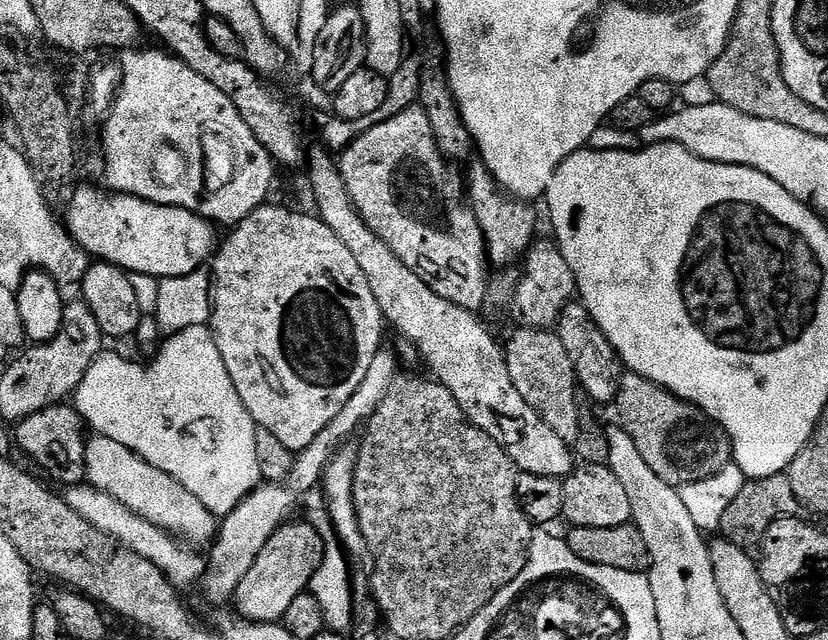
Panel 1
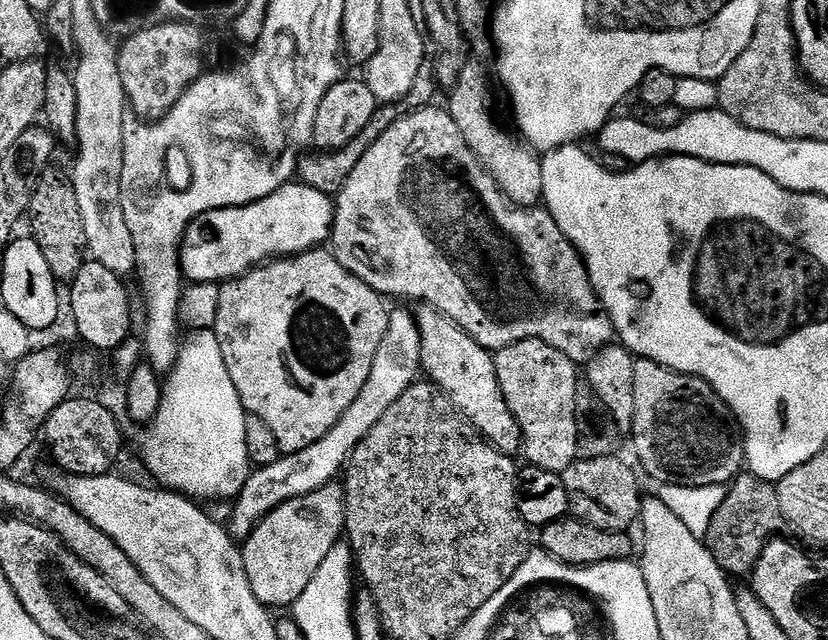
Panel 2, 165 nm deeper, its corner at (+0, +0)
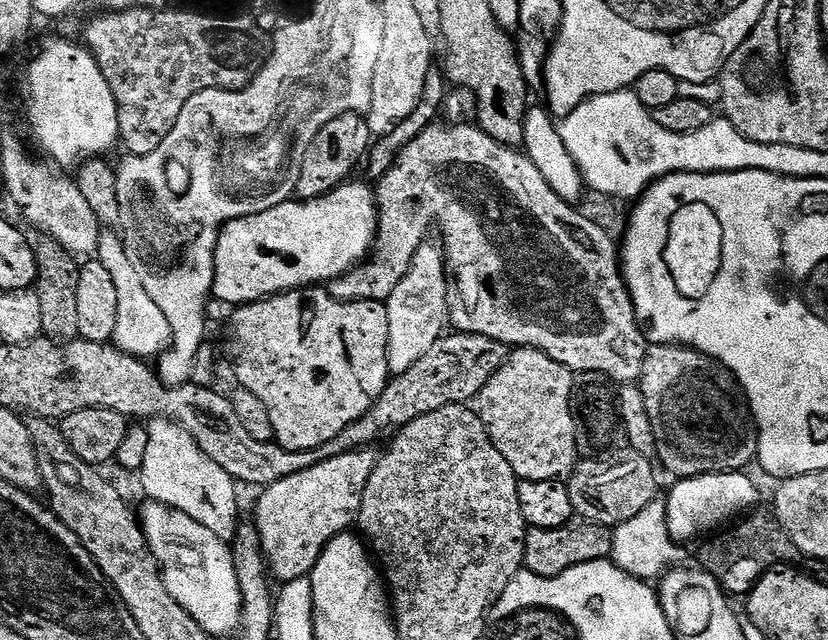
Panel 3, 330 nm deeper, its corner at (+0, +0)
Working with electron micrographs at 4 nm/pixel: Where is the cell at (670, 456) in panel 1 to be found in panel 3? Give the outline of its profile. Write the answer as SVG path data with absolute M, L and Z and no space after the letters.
M653 344L644 355L638 386L646 398L646 414L650 414L650 426L654 426L656 460L659 467L664 467L672 478L685 480L706 474L743 472L751 460L753 463L757 459L758 433L752 408L736 377L718 361L687 346Z

